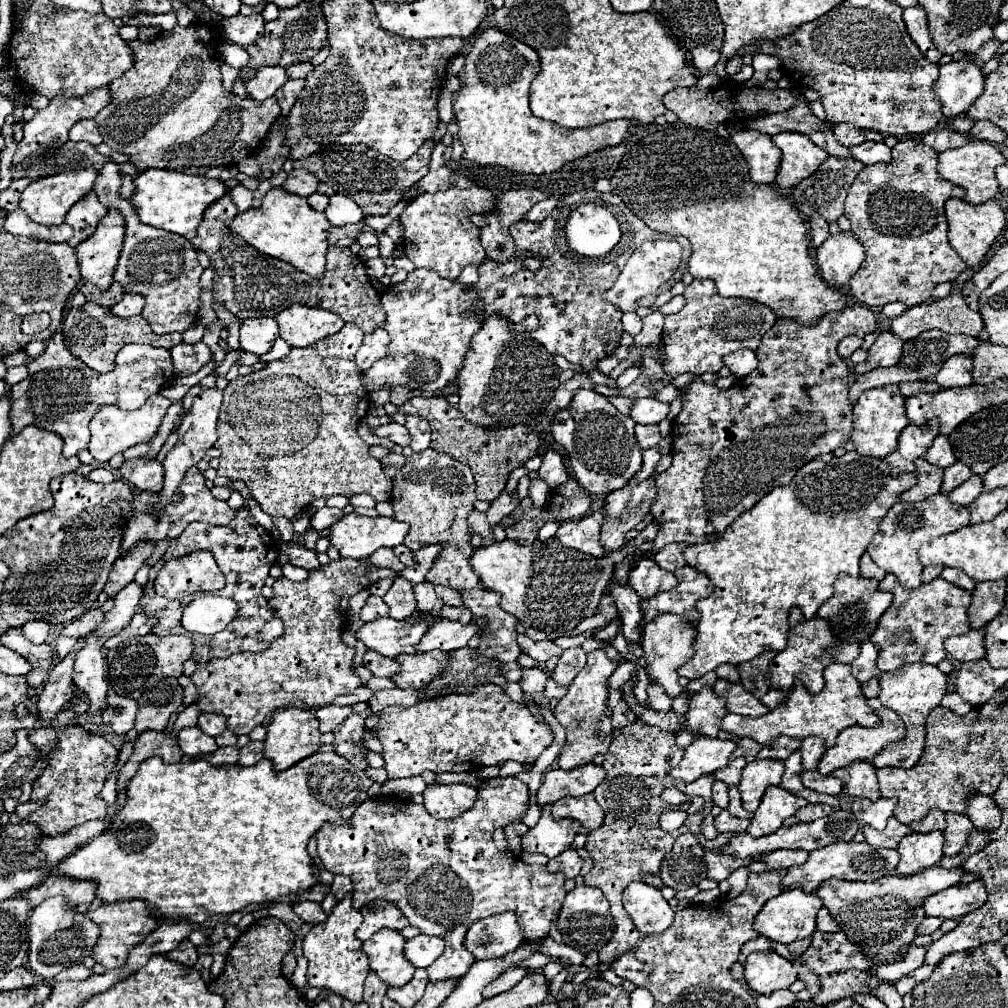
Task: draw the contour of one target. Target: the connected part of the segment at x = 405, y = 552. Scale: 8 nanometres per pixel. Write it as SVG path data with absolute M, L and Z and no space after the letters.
M399 545L399 547L395 547L393 551L395 551L395 555L399 557L399 561L401 561L403 565L407 565L407 567L413 567L413 565L415 565L415 561L413 561L413 551L411 551L409 547Z

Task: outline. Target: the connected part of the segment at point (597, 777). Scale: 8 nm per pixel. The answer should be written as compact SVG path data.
M595 763L579 765L571 771L563 769L553 769L545 773L543 785L539 787L535 799L539 805L551 805L563 797L581 797L591 791L605 779L603 767Z

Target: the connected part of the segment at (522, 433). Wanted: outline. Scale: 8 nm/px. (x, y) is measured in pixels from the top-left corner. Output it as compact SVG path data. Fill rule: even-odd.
M415 395L399 407L399 413L419 415L419 417L427 419L431 425L431 431L433 431L431 449L441 451L441 453L465 463L473 471L473 477L477 483L477 499L483 499L489 503L505 489L507 475L513 469L523 467L531 457L537 455L539 435L531 427L517 425L517 427L507 427L505 431L485 431L483 427L469 423L459 413L459 407L449 405L449 401L443 395L433 395L433 397L425 397L425 399L421 395Z

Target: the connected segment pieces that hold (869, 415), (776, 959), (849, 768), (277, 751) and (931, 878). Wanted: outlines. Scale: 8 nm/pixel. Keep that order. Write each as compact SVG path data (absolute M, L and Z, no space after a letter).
M885 385L881 389L865 391L853 405L853 433L851 441L859 455L885 459L895 451L899 433L909 425L905 417L905 397L899 393L899 385Z
M751 953L745 963L745 981L749 989L757 995L769 995L777 989L789 989L797 981L797 971L791 961L777 953Z
M869 761L849 763L845 767L839 767L831 775L843 781L843 791L851 797L867 797L871 801L877 801L881 797L875 767Z
M295 707L283 709L283 711L277 711L273 715L271 723L267 725L267 739L265 739L263 755L273 761L273 767L277 771L285 771L285 769L293 767L295 763L299 763L301 759L317 753L319 747L323 745L319 737L321 737L319 723L311 709L295 709Z
M939 865L919 871L917 875L885 875L873 883L861 885L861 883L849 883L839 879L829 879L821 883L821 887L815 891L817 897L823 901L823 905L829 909L833 919L839 923L841 931L847 935L851 943L861 945L861 951L869 955L875 963L895 963L901 959L897 953L903 947L909 947L913 939L917 937L917 923L925 919L923 911L923 899L927 899L933 893L939 893L947 887L953 887L961 881L965 871L961 867L955 869L943 869Z

